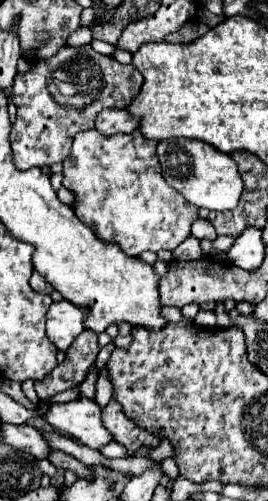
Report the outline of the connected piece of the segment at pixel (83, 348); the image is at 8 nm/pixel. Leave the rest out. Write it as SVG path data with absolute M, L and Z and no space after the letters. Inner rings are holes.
M84 330L74 340L70 350L66 352L66 360L62 364L58 364L44 380L34 382L38 398L46 400L62 390L68 390L68 388L82 384L84 378L88 376L88 370L92 368L96 356L98 356L98 350L100 348L98 348L96 334Z

